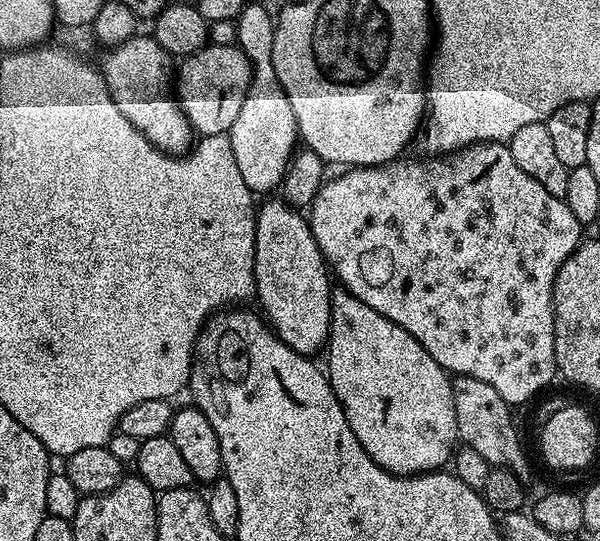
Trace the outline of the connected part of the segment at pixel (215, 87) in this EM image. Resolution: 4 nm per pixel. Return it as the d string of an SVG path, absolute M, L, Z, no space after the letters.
M209 42L179 61L180 68L178 64L174 76L178 99L193 133L200 136L227 134L242 110L242 102L248 97L252 85L252 63L246 58L243 47L232 44Z

